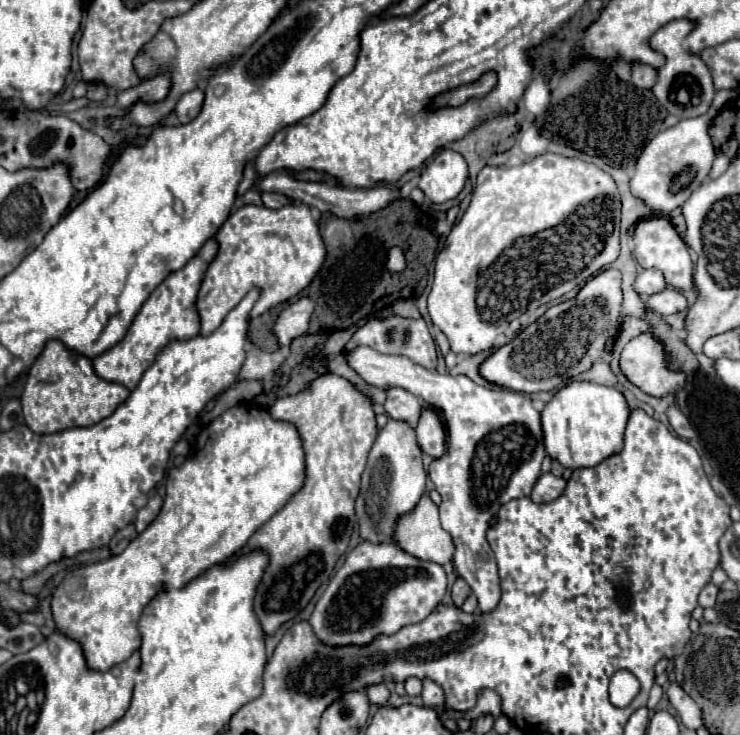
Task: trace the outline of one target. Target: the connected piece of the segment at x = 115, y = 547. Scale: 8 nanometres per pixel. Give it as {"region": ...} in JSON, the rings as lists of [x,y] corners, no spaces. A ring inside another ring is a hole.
{"region":[[[130,523],[128,527],[120,529],[120,531],[110,539],[110,543],[108,543],[108,547],[110,547],[112,555],[122,553],[122,549],[126,549],[126,545],[128,545],[136,535],[138,535],[138,533],[136,533],[136,529],[134,529],[134,525],[132,525],[132,523]]]}

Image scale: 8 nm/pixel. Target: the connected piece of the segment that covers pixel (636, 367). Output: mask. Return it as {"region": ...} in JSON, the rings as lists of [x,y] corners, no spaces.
{"region":[[[644,333],[632,339],[620,357],[624,375],[642,391],[654,397],[664,397],[684,387],[686,375],[682,371],[670,371],[662,343],[652,333]]]}

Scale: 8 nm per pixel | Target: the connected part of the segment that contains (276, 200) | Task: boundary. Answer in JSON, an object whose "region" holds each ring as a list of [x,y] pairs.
{"region":[[[262,193],[262,203],[268,209],[280,209],[284,203],[290,203],[288,197],[278,195],[278,193]]]}

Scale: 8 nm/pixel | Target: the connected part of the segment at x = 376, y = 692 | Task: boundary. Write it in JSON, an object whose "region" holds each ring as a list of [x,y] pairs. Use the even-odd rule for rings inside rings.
{"region":[[[380,683],[380,685],[372,685],[372,687],[368,687],[366,693],[368,693],[370,703],[376,703],[376,705],[386,705],[388,699],[390,699],[390,691],[388,691],[386,685],[382,685],[382,683]]]}

